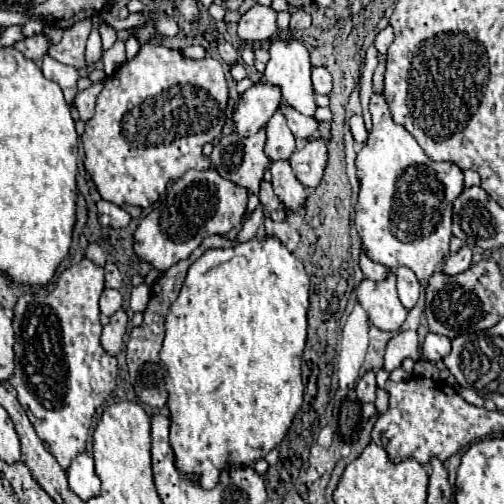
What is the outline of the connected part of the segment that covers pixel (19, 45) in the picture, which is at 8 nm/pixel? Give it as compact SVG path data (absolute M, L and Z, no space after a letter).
M34 35L34 37L26 37L22 41L16 41L12 47L22 51L22 55L26 55L26 59L30 59L34 63L40 63L44 53L50 47L50 41L48 41L46 35Z

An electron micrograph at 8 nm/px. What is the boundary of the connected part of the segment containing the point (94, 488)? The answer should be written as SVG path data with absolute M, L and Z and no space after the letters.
M82 453L72 461L72 465L68 469L68 483L70 483L70 489L82 501L92 499L94 495L102 493L100 479L94 473L94 459L88 453Z

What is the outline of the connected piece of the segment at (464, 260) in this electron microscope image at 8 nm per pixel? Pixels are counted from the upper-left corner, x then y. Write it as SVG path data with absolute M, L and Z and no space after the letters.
M462 247L458 253L450 255L450 257L444 261L442 273L444 273L446 277L454 277L454 275L466 271L466 269L470 267L470 263L472 263L472 251L470 251L470 247Z

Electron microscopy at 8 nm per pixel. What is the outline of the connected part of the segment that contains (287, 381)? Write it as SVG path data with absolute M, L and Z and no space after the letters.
M266 237L264 241L248 241L232 249L210 249L188 269L182 291L178 299L172 303L170 313L166 317L166 337L160 351L160 359L164 361L166 371L172 379L172 381L166 381L166 391L168 391L168 409L170 409L170 445L174 449L176 467L184 475L196 475L196 481L202 489L212 489L218 483L220 473L226 469L250 467L258 459L264 459L270 449L282 443L282 439L286 437L292 425L294 415L300 411L302 397L304 397L300 365L302 365L302 351L306 343L308 289L310 289L310 279L304 271L304 265L296 261L294 255L274 237Z

